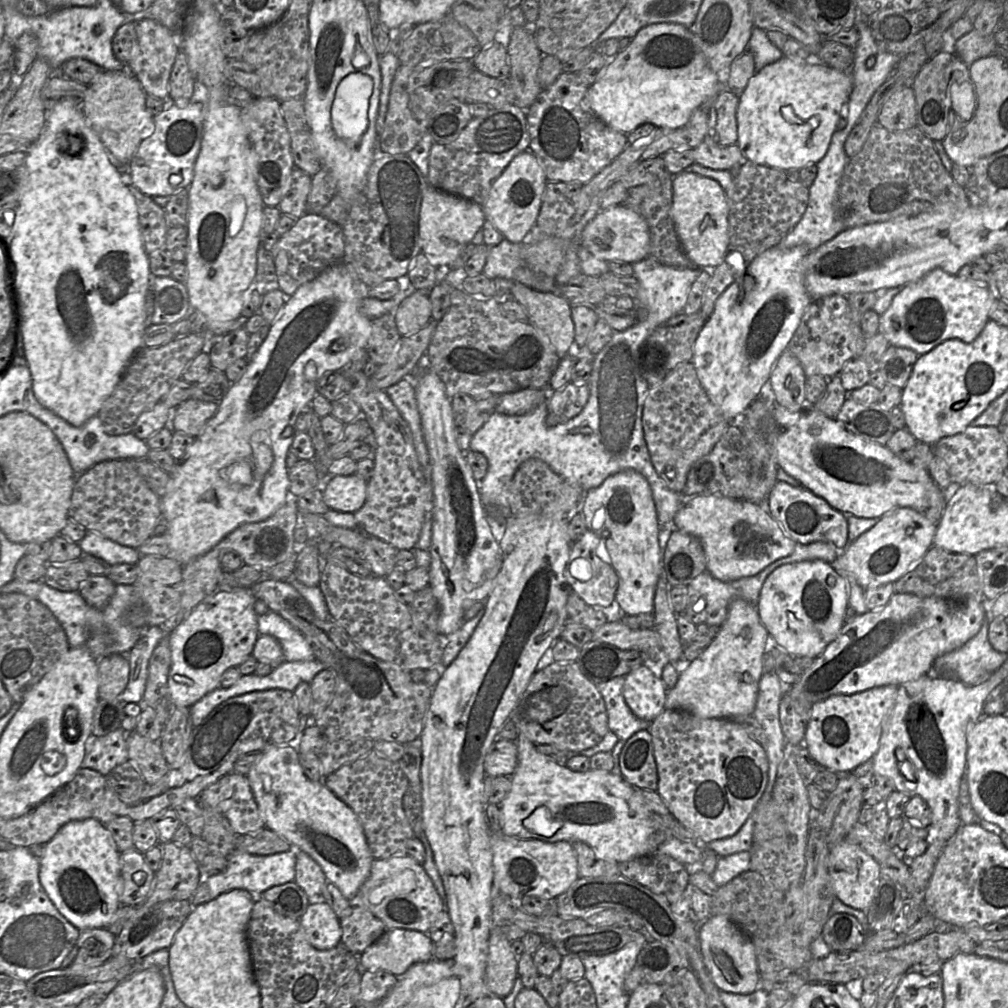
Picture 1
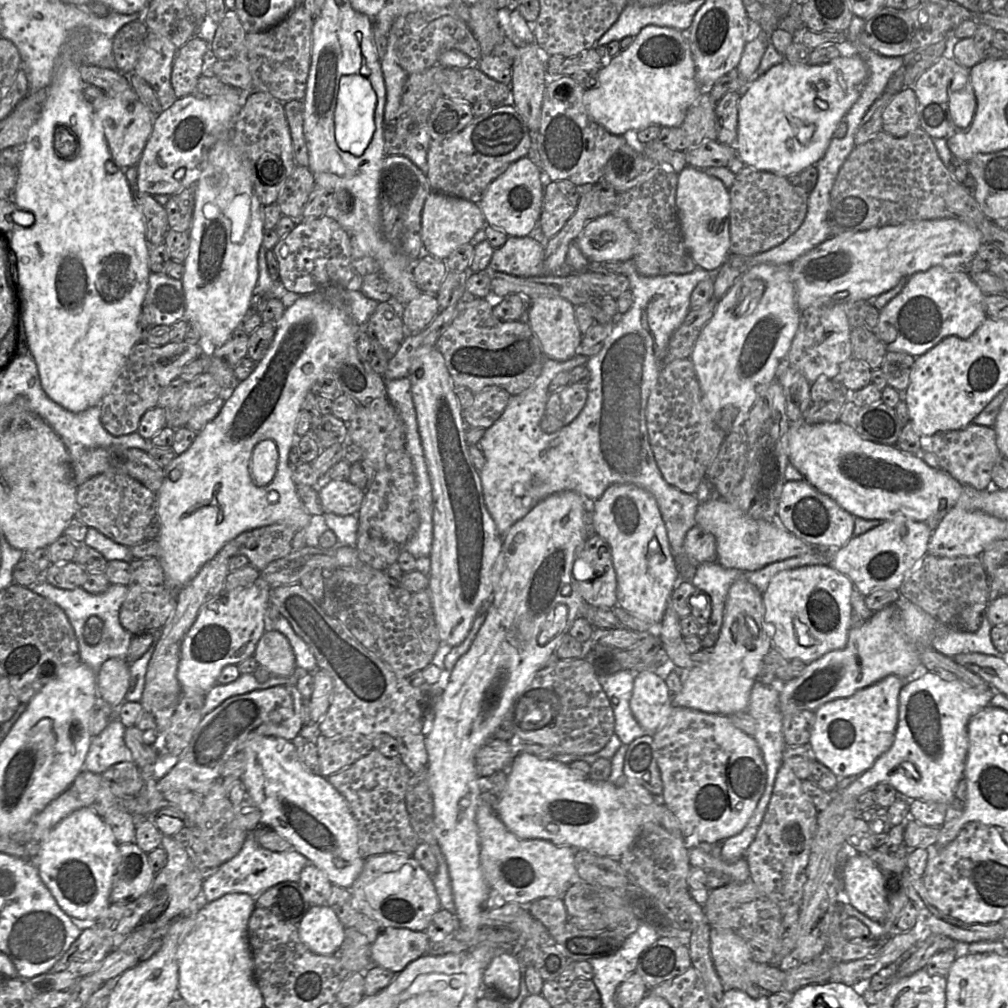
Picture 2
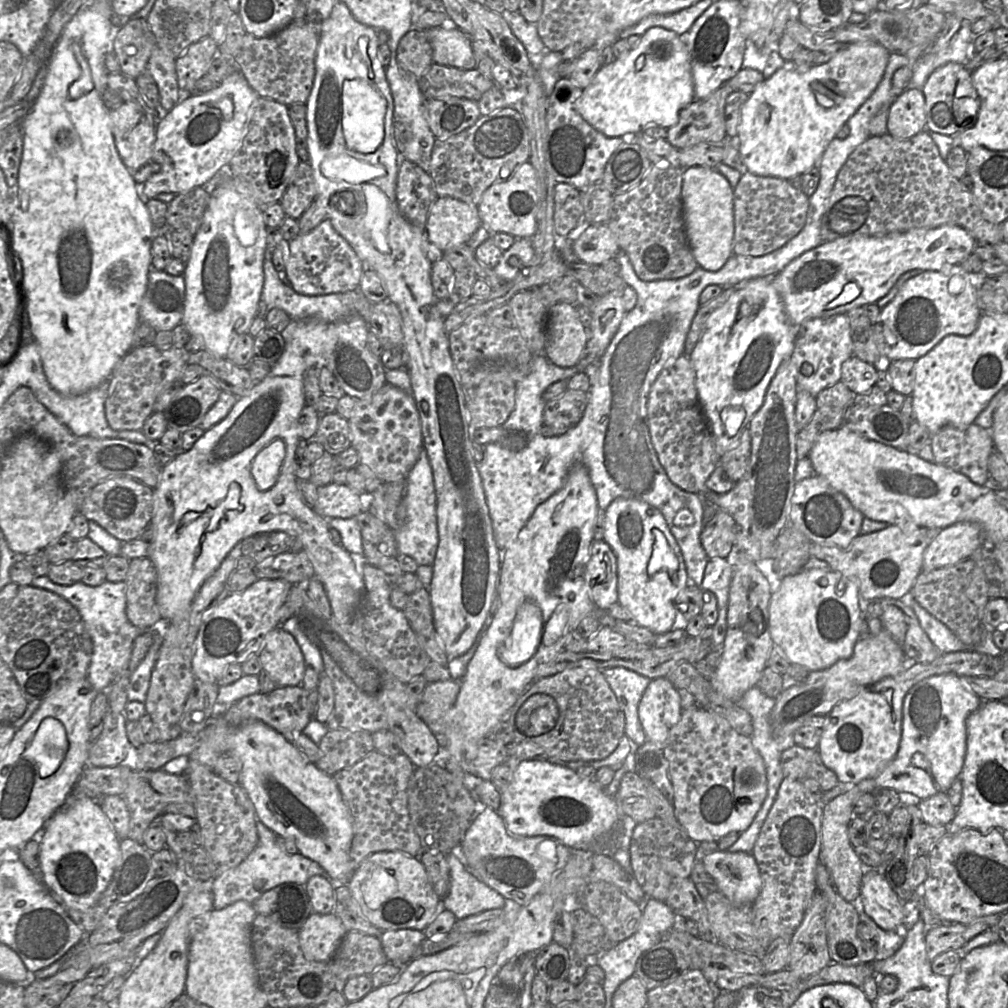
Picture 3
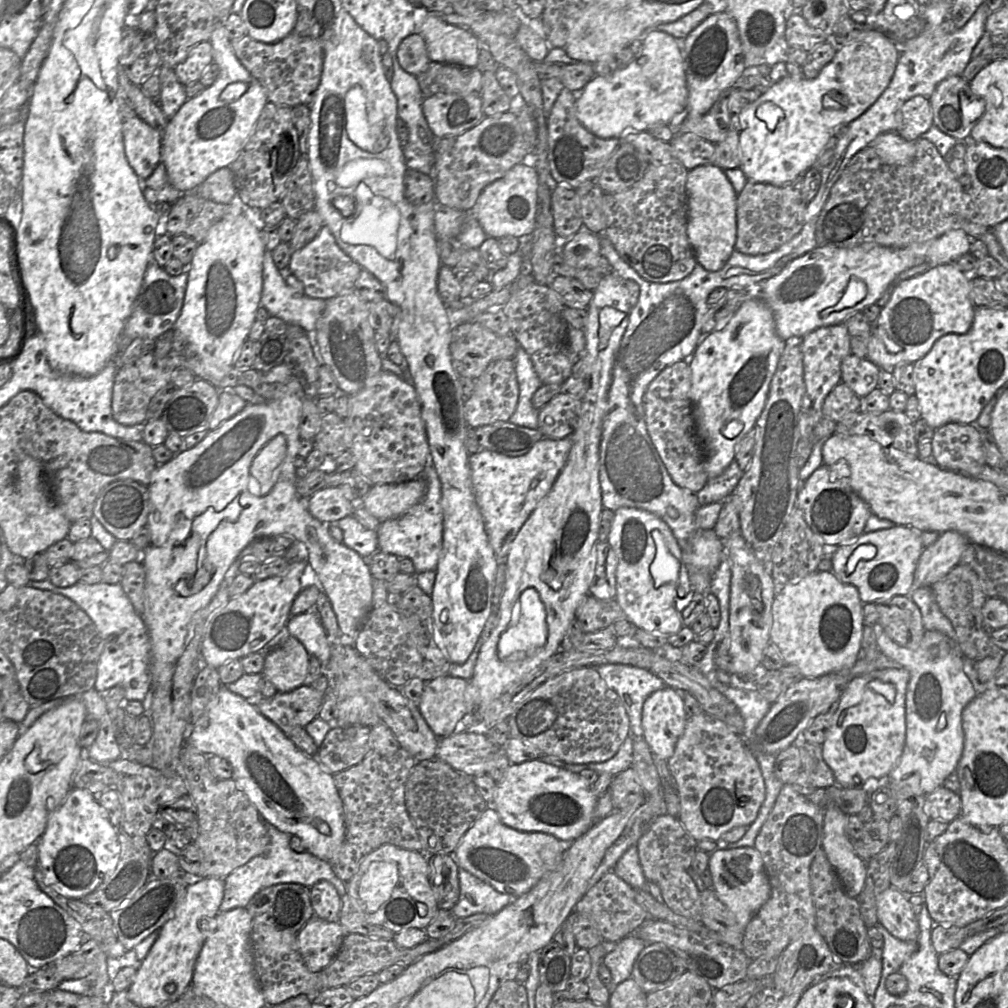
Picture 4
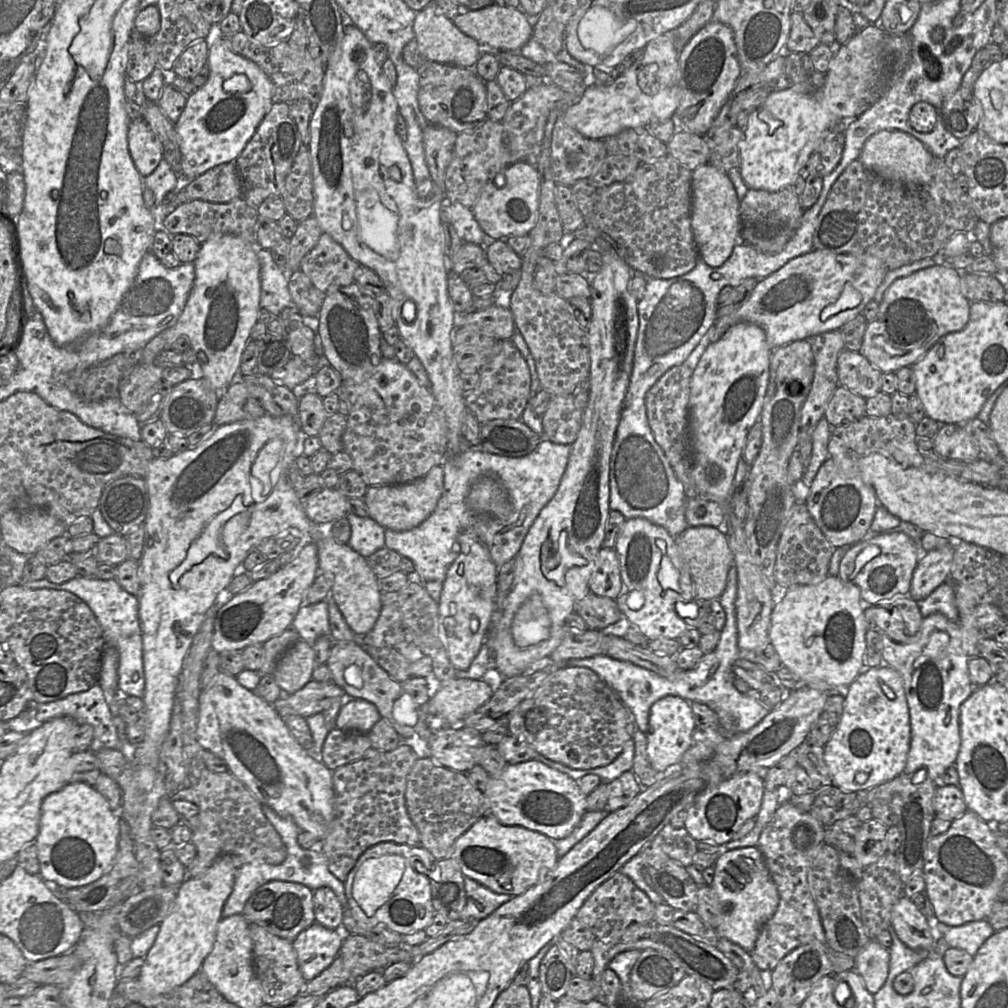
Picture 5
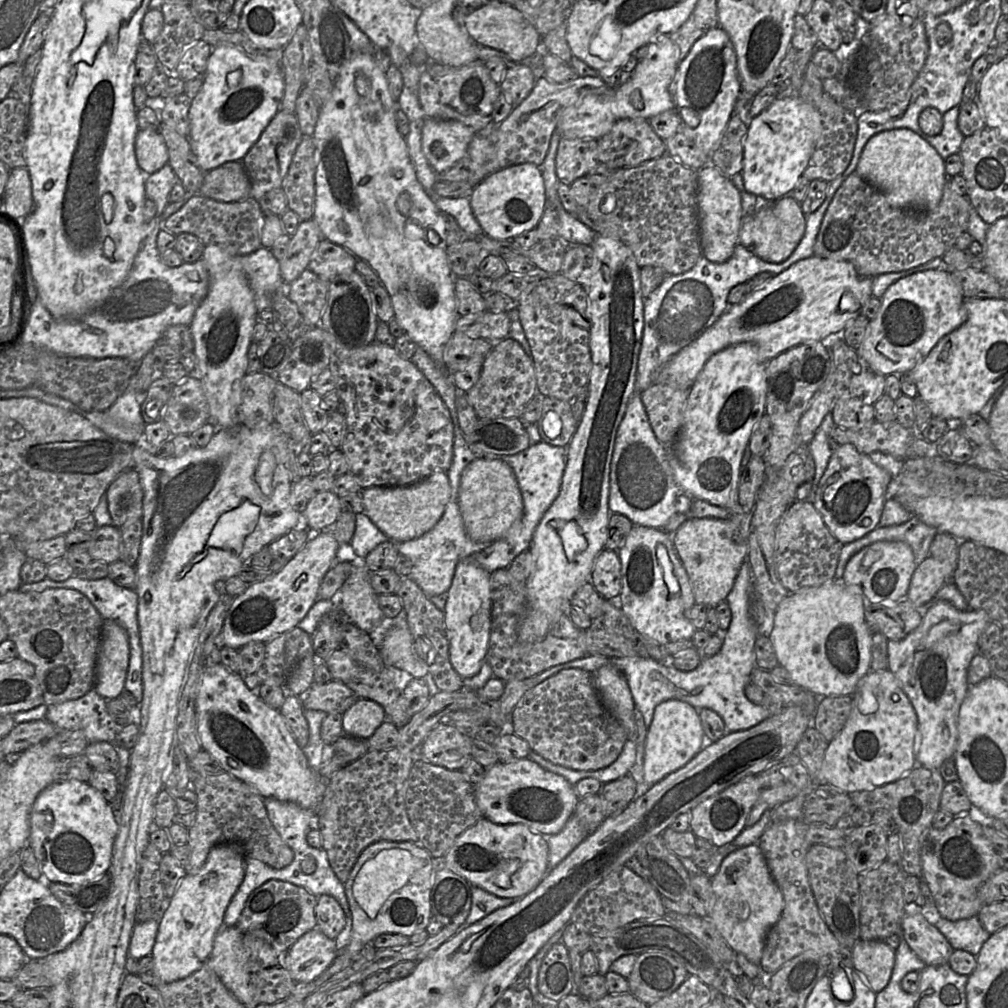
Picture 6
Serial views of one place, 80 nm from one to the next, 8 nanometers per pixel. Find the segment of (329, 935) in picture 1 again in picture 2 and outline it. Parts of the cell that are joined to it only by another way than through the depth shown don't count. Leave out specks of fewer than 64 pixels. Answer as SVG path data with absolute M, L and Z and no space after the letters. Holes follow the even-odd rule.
M311 905L298 929L303 943L320 955L334 955L345 939L346 928L328 905Z

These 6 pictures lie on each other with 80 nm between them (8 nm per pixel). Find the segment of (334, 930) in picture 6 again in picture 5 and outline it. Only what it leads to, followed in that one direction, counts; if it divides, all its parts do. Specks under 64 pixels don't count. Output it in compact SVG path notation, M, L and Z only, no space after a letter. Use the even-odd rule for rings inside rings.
M321 887L313 892L315 922L342 932L344 907L334 891L329 887Z

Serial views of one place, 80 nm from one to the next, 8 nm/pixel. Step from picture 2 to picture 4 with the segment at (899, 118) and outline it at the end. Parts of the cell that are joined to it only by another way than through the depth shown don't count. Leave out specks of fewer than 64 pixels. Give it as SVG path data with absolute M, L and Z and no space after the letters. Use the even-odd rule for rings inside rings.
M915 96L901 107L901 129L897 132L908 141L917 140L933 125L933 113L929 100L924 96Z

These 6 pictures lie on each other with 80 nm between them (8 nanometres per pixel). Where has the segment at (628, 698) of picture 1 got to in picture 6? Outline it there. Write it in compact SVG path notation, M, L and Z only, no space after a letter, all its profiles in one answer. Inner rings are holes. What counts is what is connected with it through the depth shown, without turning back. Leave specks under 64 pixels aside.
M668 699L659 703L652 722L647 728L645 754L643 764L643 783L638 784L638 794L645 793L654 784L668 774L686 765L704 745L704 731L698 709L677 699Z

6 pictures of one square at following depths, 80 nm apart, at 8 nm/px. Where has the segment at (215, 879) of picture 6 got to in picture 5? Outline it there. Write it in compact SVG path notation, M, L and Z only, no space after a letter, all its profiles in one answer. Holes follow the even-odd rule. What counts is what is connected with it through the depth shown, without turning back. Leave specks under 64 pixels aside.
M229 855L219 856L199 877L186 878L178 887L173 906L159 924L156 940L147 955L138 981L151 995L169 995L200 971L215 941L223 906L230 896L237 868Z

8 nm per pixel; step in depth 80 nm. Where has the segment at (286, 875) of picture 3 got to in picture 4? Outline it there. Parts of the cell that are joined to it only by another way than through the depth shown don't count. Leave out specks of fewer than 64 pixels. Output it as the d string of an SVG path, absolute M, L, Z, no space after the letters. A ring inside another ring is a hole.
M260 813L259 820L270 836L268 850L265 854L252 858L223 879L224 897L219 912L227 912L238 907L246 908L253 896L260 890L277 884L297 883L310 888L317 882L326 880L336 888L340 897L347 893L346 883L336 876L329 862L309 852L297 853L293 851L290 847L290 839L293 835L280 831Z

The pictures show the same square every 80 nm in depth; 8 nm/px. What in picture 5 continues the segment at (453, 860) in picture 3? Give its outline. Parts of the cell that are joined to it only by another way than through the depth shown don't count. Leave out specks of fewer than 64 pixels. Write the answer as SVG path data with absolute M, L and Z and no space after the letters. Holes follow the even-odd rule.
M465 877L464 886L467 902L460 915L460 919L463 921L480 921L487 918L502 904L516 897L509 894L493 892L469 877Z

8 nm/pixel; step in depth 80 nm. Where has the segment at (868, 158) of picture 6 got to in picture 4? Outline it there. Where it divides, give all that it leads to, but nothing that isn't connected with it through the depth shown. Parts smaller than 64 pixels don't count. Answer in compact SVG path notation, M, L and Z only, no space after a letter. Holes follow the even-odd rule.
M897 132L879 134L869 146L883 163L891 166L907 165L916 154L914 141L905 140Z

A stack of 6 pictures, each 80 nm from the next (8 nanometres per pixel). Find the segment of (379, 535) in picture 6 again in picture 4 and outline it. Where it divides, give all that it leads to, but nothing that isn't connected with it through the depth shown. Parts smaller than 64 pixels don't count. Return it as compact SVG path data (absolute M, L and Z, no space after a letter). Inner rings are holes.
M352 515L332 524L342 529L343 544L356 551L364 559L369 559L379 550L377 531L365 528Z

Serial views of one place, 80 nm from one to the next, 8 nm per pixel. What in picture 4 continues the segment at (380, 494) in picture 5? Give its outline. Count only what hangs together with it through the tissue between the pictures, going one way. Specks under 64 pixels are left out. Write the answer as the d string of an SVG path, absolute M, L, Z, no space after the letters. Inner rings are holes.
M422 477L396 484L376 484L362 499L362 505L382 522L406 513L424 497L426 490Z

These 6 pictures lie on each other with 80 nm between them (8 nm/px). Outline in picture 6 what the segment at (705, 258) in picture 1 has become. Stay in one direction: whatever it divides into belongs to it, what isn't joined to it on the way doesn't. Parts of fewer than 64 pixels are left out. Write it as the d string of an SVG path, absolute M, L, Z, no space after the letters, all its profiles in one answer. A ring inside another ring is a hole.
M707 164L697 172L698 215L702 256L713 263L726 262L739 243L739 230L744 216L741 198L731 178L723 175L717 168Z

